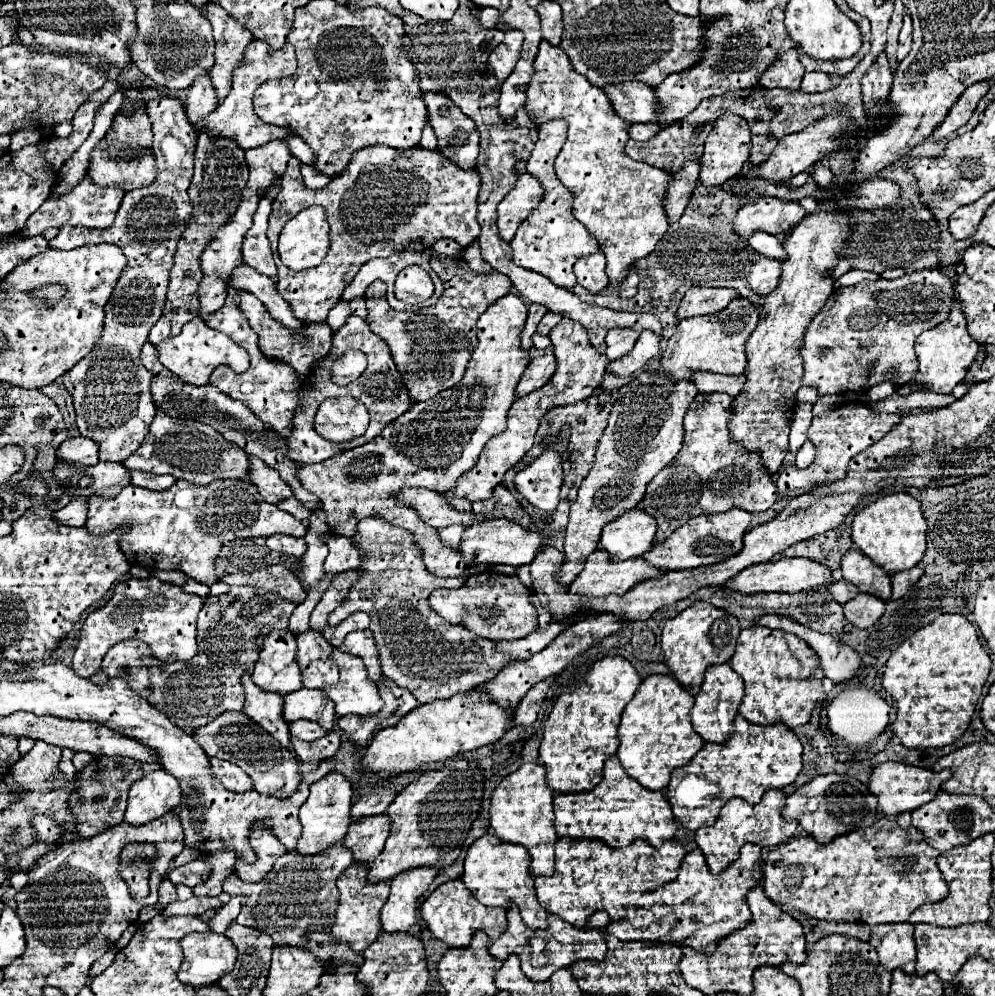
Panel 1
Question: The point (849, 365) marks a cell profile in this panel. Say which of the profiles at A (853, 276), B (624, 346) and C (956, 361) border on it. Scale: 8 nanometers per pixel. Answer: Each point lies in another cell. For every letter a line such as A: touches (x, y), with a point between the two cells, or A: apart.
A: touches (858, 283)
B: apart
C: touches (919, 335)

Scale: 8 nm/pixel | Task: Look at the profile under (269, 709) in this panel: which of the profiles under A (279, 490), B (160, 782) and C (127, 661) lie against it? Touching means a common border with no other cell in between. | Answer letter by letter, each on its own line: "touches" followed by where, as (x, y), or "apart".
A: apart
B: apart
C: touches (242, 687)

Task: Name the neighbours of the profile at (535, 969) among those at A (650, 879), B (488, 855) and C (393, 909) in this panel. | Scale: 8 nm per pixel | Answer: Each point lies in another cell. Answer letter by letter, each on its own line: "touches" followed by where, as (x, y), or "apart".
A: touches (567, 921)
B: touches (525, 922)
C: apart

